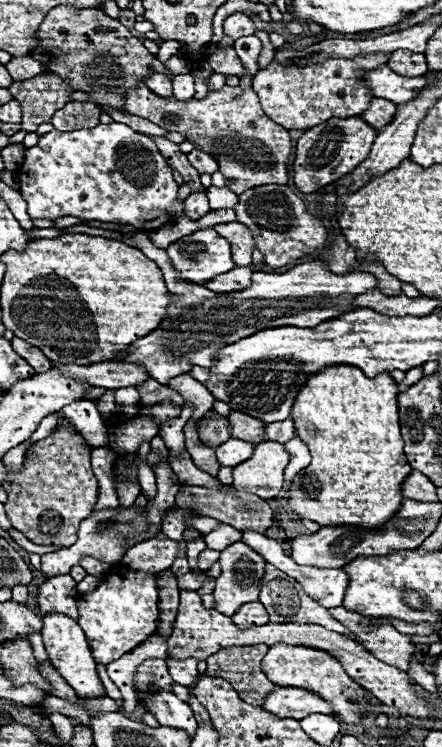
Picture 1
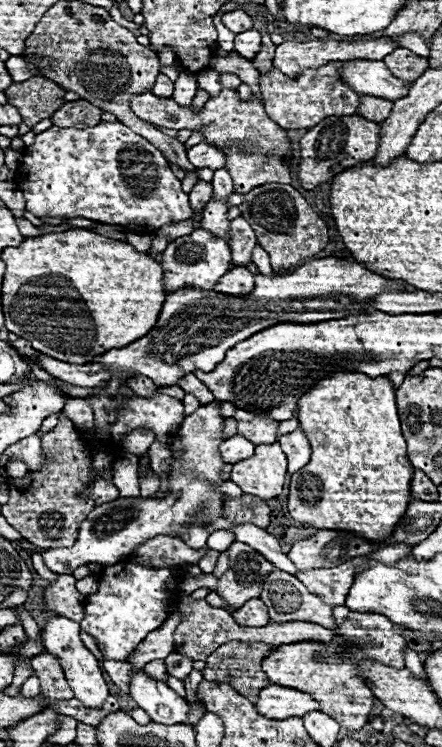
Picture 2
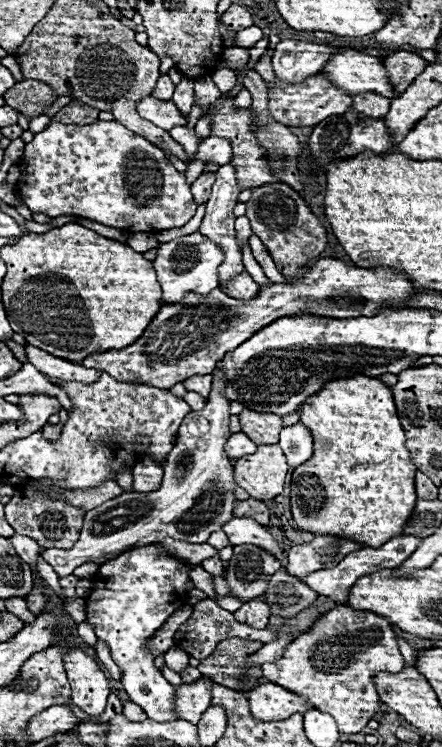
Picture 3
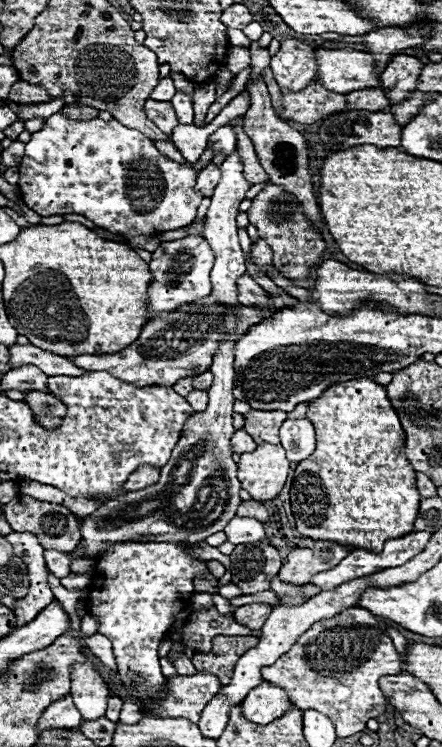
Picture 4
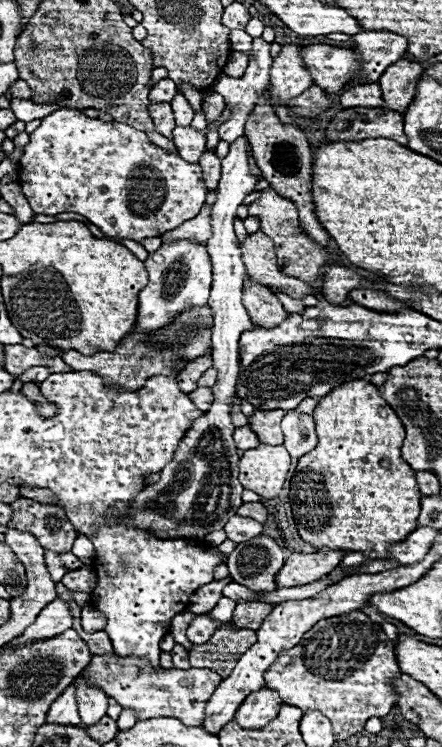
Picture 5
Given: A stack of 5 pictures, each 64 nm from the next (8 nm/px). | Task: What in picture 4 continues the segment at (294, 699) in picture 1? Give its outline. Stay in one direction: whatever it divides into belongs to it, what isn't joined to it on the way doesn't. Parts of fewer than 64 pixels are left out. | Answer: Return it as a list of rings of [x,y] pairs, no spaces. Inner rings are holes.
[[[262,682],[258,688],[252,688],[248,692],[248,696],[242,702],[242,708],[244,708],[244,716],[250,722],[270,724],[270,722],[282,718],[284,712],[294,710],[296,706],[282,688]]]

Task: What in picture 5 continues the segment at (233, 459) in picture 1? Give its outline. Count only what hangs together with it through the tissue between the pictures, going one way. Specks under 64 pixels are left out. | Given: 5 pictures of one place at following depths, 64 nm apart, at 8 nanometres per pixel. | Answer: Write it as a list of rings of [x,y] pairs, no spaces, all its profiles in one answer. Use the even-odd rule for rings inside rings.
[[[248,426],[236,428],[236,432],[234,432],[234,442],[236,442],[236,448],[238,448],[238,450],[256,448],[256,446],[260,444],[260,442],[258,442],[258,438],[254,436],[254,432],[252,432]]]

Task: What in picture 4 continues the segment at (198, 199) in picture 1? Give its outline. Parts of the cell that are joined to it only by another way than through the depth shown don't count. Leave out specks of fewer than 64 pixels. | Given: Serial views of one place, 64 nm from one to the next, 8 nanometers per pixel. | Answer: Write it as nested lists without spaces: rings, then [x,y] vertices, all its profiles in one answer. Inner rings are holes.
[[[208,164],[196,178],[196,192],[200,192],[204,198],[210,198],[212,196],[212,190],[214,190],[214,184],[218,184],[218,168],[214,164]]]

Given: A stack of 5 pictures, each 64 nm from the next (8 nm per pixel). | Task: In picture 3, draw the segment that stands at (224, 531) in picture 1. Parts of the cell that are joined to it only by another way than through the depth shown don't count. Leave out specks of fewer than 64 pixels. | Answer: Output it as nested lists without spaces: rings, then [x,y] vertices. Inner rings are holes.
[[[218,530],[218,532],[212,532],[212,534],[210,534],[210,538],[208,538],[208,544],[210,544],[210,546],[214,546],[216,550],[222,550],[222,548],[230,546],[230,542],[228,542],[228,536],[226,536],[222,530]]]

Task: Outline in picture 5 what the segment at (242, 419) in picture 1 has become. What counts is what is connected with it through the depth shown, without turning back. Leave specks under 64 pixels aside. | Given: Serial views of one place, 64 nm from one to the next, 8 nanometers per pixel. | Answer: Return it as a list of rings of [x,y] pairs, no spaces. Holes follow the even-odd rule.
[[[256,410],[248,418],[248,426],[258,436],[262,444],[282,444],[282,432],[280,432],[280,420],[286,412],[282,410]]]

